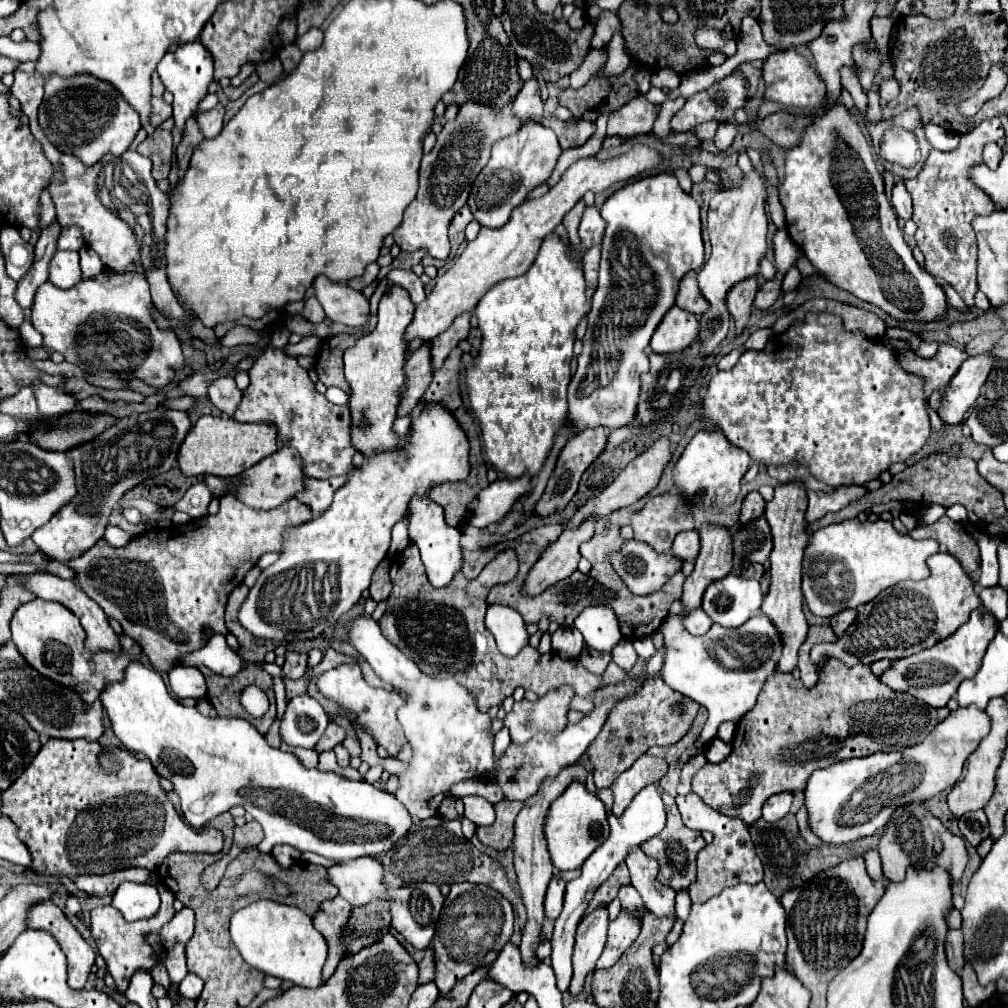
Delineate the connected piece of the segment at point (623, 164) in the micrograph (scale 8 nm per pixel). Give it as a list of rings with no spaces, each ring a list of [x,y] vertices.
[[[635,145],[627,155],[615,157],[615,159],[605,161],[605,163],[601,163],[595,157],[581,159],[581,161],[573,163],[565,171],[561,181],[557,185],[553,185],[543,197],[525,201],[523,205],[515,207],[513,213],[511,213],[511,219],[507,221],[507,225],[503,225],[499,229],[481,227],[477,239],[467,243],[465,251],[453,261],[451,269],[447,269],[435,281],[435,287],[431,289],[427,299],[417,305],[415,319],[405,331],[405,343],[413,341],[413,339],[421,339],[423,343],[435,339],[439,333],[443,333],[455,321],[455,317],[459,317],[461,313],[473,311],[477,307],[479,299],[495,283],[499,283],[503,279],[509,279],[509,277],[523,275],[533,265],[545,235],[553,233],[553,229],[563,221],[565,213],[571,211],[573,205],[587,191],[601,193],[601,191],[609,189],[613,183],[627,181],[627,179],[639,175],[645,169],[653,169],[659,161],[661,161],[659,155],[647,145]]]

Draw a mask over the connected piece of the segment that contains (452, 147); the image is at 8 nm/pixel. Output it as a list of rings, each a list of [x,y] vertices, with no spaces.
[[[511,99],[511,103],[501,109],[493,109],[479,103],[465,103],[463,107],[459,107],[457,117],[443,125],[441,133],[437,135],[435,147],[431,149],[431,153],[423,155],[419,193],[405,209],[403,223],[393,231],[393,239],[401,247],[401,251],[427,249],[427,253],[431,253],[435,259],[447,259],[447,255],[451,253],[447,227],[453,215],[467,203],[473,181],[487,165],[491,147],[499,139],[513,135],[523,125],[523,121],[519,121],[519,117],[511,113],[513,101],[515,99]]]

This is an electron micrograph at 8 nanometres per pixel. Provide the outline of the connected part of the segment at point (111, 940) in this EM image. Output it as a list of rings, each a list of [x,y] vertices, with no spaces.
[[[159,885],[159,895],[161,895],[161,907],[159,907],[157,915],[151,917],[151,919],[145,919],[145,921],[135,921],[135,923],[123,921],[123,915],[111,905],[97,907],[97,909],[91,911],[91,925],[89,925],[91,935],[93,935],[95,943],[97,943],[99,955],[105,959],[105,965],[107,965],[109,973],[113,975],[113,979],[119,985],[119,993],[123,993],[127,989],[129,979],[133,977],[133,973],[137,969],[141,969],[141,967],[143,969],[153,969],[153,965],[155,965],[153,949],[143,941],[143,935],[149,933],[149,931],[159,931],[175,915],[175,909],[173,909],[175,895],[165,885]]]

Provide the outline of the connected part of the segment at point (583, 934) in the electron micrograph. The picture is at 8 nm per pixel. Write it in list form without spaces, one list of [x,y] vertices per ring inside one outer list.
[[[599,907],[591,915],[587,915],[575,935],[575,951],[573,951],[573,979],[569,993],[577,997],[583,991],[585,977],[595,969],[595,963],[605,947],[607,939],[607,909]]]

